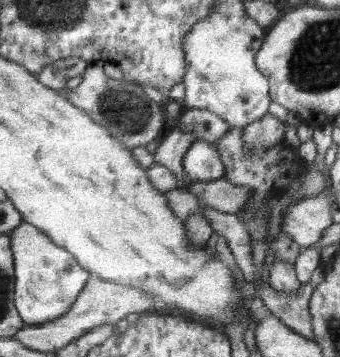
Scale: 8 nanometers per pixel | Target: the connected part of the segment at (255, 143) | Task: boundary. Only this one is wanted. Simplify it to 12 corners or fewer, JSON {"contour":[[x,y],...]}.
{"contour":[[272,115],[244,127],[245,144],[282,143],[284,125]]}

